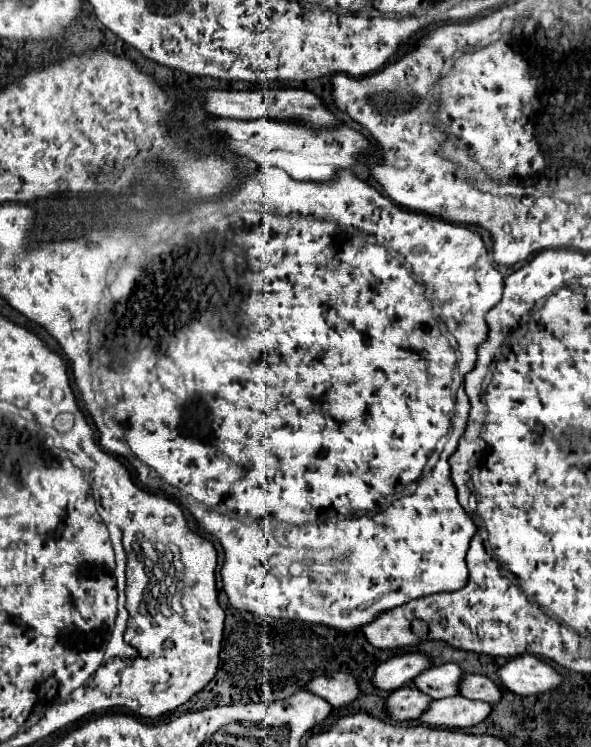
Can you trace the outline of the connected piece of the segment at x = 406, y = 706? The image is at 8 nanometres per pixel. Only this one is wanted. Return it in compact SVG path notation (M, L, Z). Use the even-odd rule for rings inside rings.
M404 686L400 690L394 690L386 698L388 714L396 722L418 720L428 710L428 702L432 702L432 698L424 696L424 692L420 692L418 688L412 688L412 686Z

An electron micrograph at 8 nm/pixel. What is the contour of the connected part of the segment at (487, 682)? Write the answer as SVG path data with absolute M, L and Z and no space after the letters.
M480 674L464 676L464 680L460 682L460 694L470 700L482 700L488 704L496 704L502 700L500 686L488 676L480 676Z

